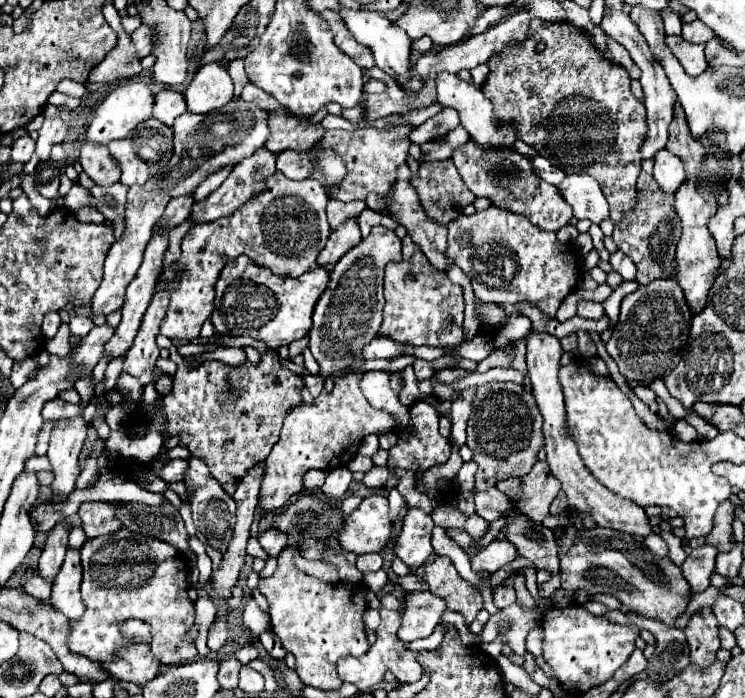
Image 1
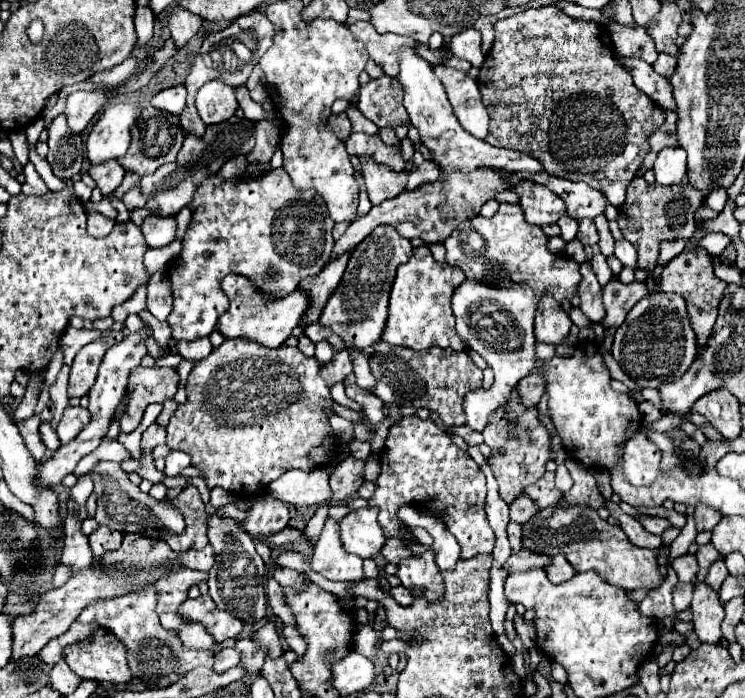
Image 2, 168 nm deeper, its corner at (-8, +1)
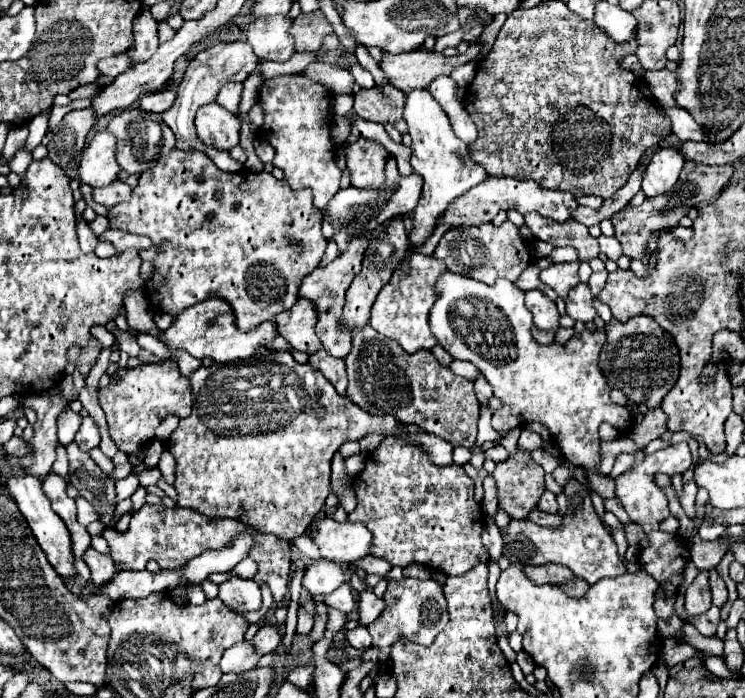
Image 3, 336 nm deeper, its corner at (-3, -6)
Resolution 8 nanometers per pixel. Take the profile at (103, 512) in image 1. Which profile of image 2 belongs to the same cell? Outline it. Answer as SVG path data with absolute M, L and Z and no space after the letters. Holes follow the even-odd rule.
M100 525L88 539L90 539L90 547L92 547L92 553L94 553L96 561L100 561L104 553L114 551L122 545L122 535L116 533L116 531L110 531L104 525Z

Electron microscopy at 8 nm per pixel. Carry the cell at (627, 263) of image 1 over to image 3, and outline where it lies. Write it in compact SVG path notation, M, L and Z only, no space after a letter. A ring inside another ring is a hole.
M599 236L599 246L601 246L601 252L607 254L609 260L619 260L623 256L623 250L621 250L621 244L619 240L615 238L607 238L607 236Z

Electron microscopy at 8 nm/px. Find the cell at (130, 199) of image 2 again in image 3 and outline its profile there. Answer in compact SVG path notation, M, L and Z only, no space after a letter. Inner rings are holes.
M175 148L163 160L147 168L147 172L139 174L131 200L115 204L107 218L111 228L145 234L161 246L161 252L155 258L155 272L145 288L155 310L177 318L183 308L217 296L233 306L237 326L241 330L251 330L259 322L273 320L279 312L295 304L301 280L319 266L327 246L327 240L321 234L323 214L313 206L311 190L285 190L285 180L277 180L269 172L229 174L219 170L203 152L183 152Z

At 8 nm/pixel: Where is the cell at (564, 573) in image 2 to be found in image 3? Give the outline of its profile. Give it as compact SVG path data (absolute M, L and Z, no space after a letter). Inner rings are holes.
M573 578L573 580L569 580L569 584L559 584L559 588L563 588L563 592L567 592L571 596L583 596L587 592L589 584L581 578Z

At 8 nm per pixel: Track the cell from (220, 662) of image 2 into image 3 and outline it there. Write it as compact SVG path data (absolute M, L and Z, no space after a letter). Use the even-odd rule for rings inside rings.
M239 642L223 652L221 670L243 674L243 672L255 668L257 660L259 660L259 656L255 654L255 648L251 646L251 642Z

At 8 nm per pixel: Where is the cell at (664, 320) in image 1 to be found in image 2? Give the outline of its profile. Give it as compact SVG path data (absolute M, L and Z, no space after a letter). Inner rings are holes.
M652 293L640 299L618 327L612 343L612 355L622 371L634 381L676 381L688 371L698 355L696 335L692 333L684 299L674 293Z

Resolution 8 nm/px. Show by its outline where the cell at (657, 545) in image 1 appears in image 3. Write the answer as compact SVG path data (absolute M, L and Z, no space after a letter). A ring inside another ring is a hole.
M703 522L703 526L699 528L699 538L701 540L717 540L719 534L723 534L727 530L725 524L709 524L709 522Z

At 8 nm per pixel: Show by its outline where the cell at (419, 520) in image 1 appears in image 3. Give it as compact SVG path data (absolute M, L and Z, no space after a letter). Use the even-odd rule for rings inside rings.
M403 576L401 580L389 580L389 586L387 586L387 592L383 594L383 600L387 602L385 610L381 612L381 616L371 626L367 626L369 634L373 636L373 646L381 648L381 660L383 662L389 662L389 646L397 638L405 636L411 642L429 646L435 640L435 636L449 622L443 588L431 578L415 580L415 578Z

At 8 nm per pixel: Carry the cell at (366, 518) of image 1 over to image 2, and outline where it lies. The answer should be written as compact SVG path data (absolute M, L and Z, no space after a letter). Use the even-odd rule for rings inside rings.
M364 507L340 519L340 541L346 553L354 553L362 559L380 553L386 539L376 517L376 509Z

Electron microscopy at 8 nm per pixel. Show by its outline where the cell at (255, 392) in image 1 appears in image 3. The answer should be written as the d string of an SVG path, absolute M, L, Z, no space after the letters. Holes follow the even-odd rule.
M279 350L271 356L251 356L231 364L201 366L189 376L193 390L193 410L179 422L179 428L169 436L167 450L177 460L175 488L179 494L177 504L189 506L205 516L237 518L251 524L259 532L275 534L283 540L301 536L313 518L323 508L329 494L329 464L335 450L347 440L359 440L371 432L409 436L421 444L431 460L439 466L451 464L453 446L435 434L407 434L399 430L399 420L393 416L371 416L351 400L339 396L333 384L311 364L299 364L291 352ZM303 390L307 394L307 408L303 412Z

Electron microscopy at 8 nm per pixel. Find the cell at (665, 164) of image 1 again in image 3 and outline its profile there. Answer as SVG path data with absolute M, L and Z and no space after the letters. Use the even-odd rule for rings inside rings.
M671 146L655 150L645 168L643 192L647 196L659 196L659 194L669 192L679 180L683 164L685 164L685 158L681 156L679 150Z

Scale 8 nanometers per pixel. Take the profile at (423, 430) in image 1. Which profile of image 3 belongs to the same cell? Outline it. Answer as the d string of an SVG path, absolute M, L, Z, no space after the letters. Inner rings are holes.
M387 436L375 450L373 454L369 454L367 462L365 462L365 468L363 472L359 474L361 482L365 488L355 488L355 494L357 494L357 508L349 514L349 520L351 522L363 522L367 526L367 530L373 534L373 546L371 546L371 554L373 556L379 556L379 558L385 558L389 560L393 566L409 566L411 562L417 562L417 564L425 564L427 568L431 570L437 570L437 572L443 572L447 576L461 576L465 574L467 570L471 570L475 564L479 562L489 562L489 552L485 550L483 542L481 542L481 532L483 532L483 510L481 510L481 504L477 504L475 500L475 484L473 480L467 476L467 472L463 470L463 466L459 464L449 464L445 468L439 468L437 464L431 464L431 458L421 450L421 448L415 448L415 444L403 444L403 440L391 440L391 436Z

